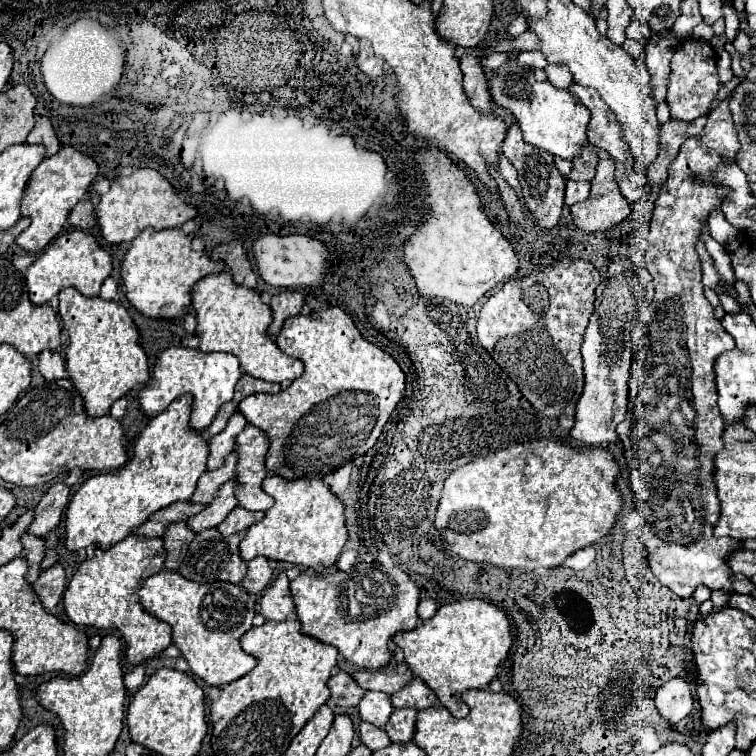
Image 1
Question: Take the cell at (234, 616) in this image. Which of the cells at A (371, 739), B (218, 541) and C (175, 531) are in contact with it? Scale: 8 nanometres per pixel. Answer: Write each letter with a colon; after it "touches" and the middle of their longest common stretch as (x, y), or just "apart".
A: apart
B: touches (206, 583)
C: touches (170, 569)

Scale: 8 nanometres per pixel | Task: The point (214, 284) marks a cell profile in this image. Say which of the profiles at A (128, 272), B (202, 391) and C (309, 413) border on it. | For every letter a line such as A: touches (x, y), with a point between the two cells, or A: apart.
A: touches (198, 281)
B: touches (224, 352)
C: touches (291, 357)

